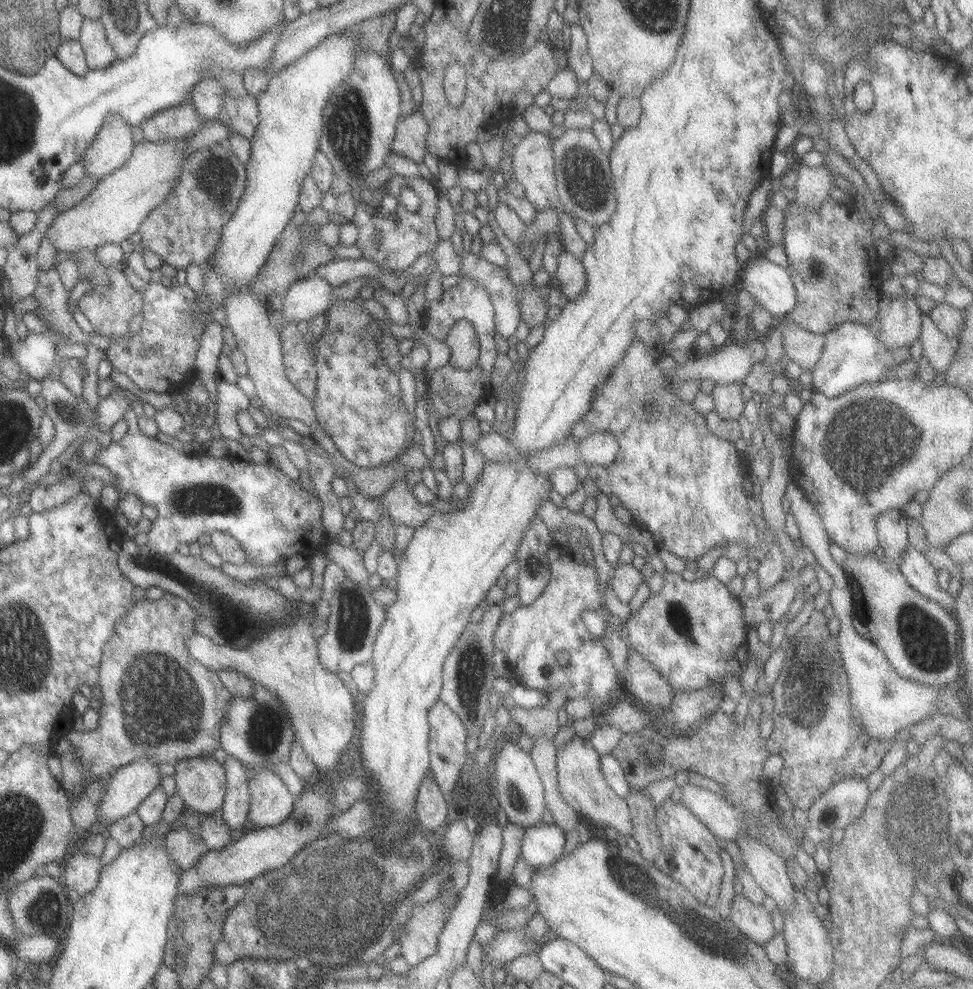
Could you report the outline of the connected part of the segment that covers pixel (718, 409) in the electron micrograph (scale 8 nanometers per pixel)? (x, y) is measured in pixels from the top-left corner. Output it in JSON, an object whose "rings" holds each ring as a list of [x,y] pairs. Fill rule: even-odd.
{"rings":[[[739,383],[717,384],[711,390],[713,410],[722,420],[736,421],[744,409]]]}

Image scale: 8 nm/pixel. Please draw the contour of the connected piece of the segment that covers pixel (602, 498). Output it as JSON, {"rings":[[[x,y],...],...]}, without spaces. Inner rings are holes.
{"rings":[[[600,492],[595,496],[595,512],[592,521],[601,535],[611,534],[617,536],[623,546],[631,544],[629,538],[629,526],[623,524],[615,515],[613,515],[611,504],[608,501],[608,495],[601,494]]]}

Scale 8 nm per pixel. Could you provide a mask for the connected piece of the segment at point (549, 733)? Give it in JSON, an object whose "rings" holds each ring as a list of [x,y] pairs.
{"rings":[[[553,691],[547,696],[545,704],[535,708],[511,707],[507,709],[509,720],[532,739],[538,736],[553,737],[559,725],[557,711],[568,703],[563,691]]]}

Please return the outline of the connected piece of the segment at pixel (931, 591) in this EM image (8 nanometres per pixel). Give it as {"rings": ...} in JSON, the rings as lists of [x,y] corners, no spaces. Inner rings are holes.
{"rings":[[[907,544],[903,555],[901,555],[901,559],[899,559],[898,569],[905,577],[907,584],[917,594],[938,604],[951,615],[954,614],[955,599],[951,598],[946,590],[938,587],[935,579],[937,570],[934,570],[927,560],[925,560],[921,551],[917,551],[913,546]]]}

